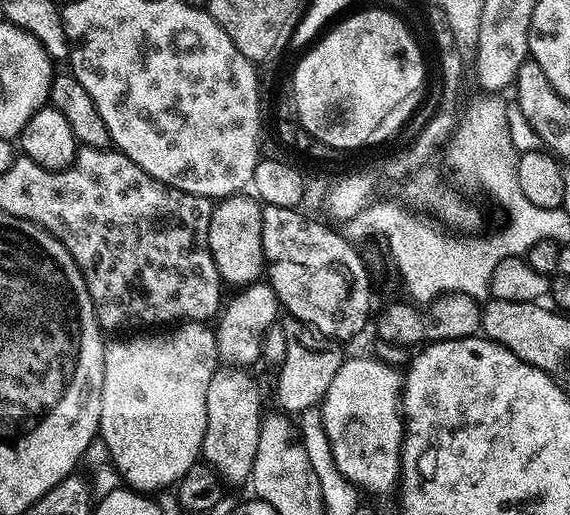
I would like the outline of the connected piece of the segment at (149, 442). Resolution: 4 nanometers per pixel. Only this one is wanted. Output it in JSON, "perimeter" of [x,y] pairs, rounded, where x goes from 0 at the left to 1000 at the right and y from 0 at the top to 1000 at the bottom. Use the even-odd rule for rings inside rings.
{"perimeter":[[[321,625],[289,645],[256,645],[223,656],[228,656],[223,664],[186,664],[172,831],[209,930],[230,951],[284,955],[312,938],[354,880],[365,746],[372,746],[372,730],[386,715],[375,641],[358,625]]]}

